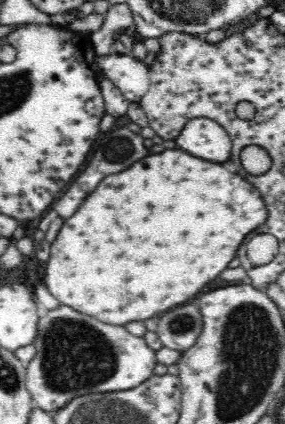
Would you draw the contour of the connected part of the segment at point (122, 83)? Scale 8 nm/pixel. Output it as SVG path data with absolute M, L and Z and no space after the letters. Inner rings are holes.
M135 56L97 57L97 66L131 104L139 105L140 99L149 91L150 67Z

